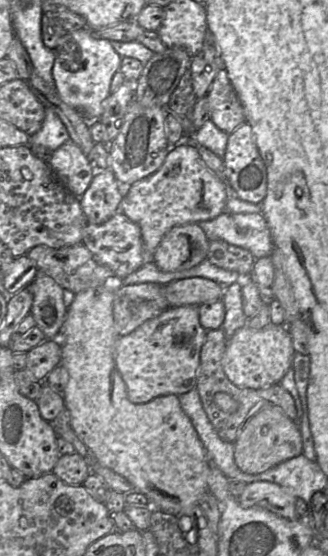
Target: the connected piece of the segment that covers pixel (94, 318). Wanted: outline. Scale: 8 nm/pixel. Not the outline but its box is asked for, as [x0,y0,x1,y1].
[61,284,210,515]

